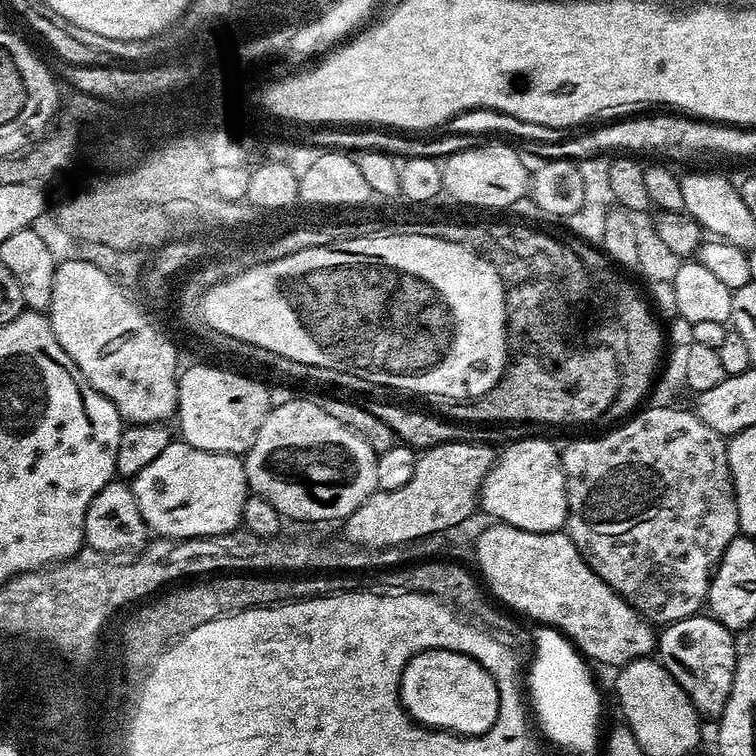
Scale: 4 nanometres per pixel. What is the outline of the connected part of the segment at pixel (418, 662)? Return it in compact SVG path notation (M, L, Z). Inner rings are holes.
M427 648L410 658L400 679L400 702L416 724L460 736L481 736L500 713L493 676L477 660L445 648Z

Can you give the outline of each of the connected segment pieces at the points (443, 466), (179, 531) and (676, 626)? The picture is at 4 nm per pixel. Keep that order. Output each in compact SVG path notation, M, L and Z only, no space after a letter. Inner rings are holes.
M455 440L423 449L416 457L414 474L398 490L375 491L343 521L343 539L357 549L399 548L425 536L445 533L477 511L480 487L494 463L493 445Z
M183 442L166 446L150 466L131 477L130 483L142 518L157 537L165 540L221 536L237 531L250 495L244 461L239 455L198 450Z
M697 614L673 624L665 624L658 636L660 663L675 678L678 686L686 690L690 702L694 702L697 712L704 718L718 718L722 714L726 698L730 698L730 686L734 682L735 657L734 633L710 614Z

